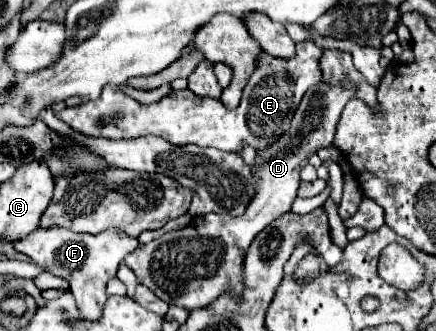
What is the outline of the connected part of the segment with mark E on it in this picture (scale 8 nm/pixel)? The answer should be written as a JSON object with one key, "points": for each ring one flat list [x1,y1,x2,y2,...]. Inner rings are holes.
{"points":[[311,41,297,43,297,55,291,59,277,59,261,51,255,61,255,71,243,87,241,103,235,111,223,107,221,101,207,97,197,97,189,89,173,91,155,105,139,105,135,99,127,97,121,89,107,85,97,101,81,103,79,107,67,107,57,117,65,121,71,129,87,137,105,137,105,139,135,139,141,135,159,135,173,145,195,143,201,147,215,147,221,151,237,151,243,141,253,149,263,149,287,131,291,117,307,93,309,87,321,81,321,49]]}

